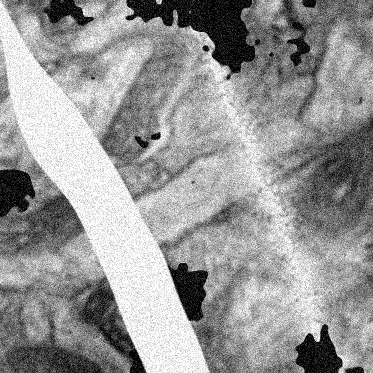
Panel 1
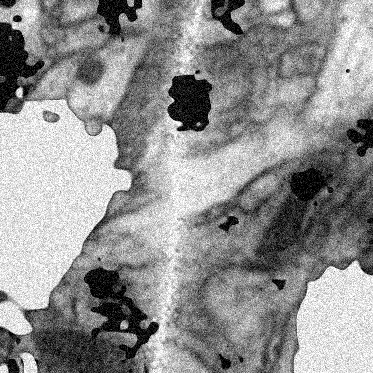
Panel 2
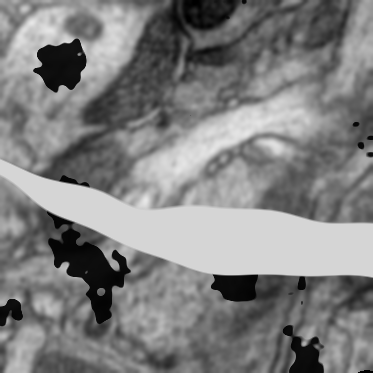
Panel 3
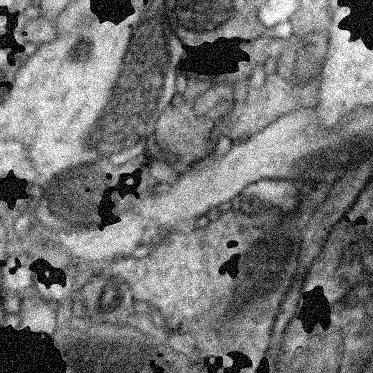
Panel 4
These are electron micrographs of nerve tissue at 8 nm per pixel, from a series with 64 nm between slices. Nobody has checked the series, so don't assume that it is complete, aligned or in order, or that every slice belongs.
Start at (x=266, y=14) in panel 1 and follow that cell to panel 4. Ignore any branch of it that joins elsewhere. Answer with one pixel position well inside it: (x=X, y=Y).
(x=284, y=1)

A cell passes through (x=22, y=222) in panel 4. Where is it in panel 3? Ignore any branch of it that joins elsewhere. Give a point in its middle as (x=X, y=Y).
(x=20, y=253)

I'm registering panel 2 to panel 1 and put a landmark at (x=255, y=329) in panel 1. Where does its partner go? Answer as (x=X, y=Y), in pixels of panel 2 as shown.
(x=238, y=310)

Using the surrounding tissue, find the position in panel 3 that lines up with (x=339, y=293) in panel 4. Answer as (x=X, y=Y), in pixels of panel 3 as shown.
(x=344, y=296)

